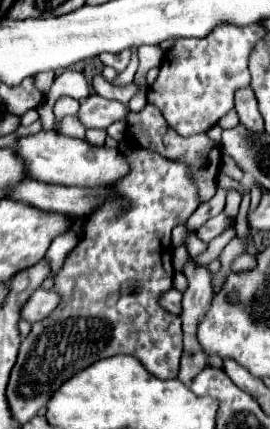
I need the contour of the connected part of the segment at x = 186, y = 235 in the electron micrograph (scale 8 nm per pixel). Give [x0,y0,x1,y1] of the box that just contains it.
[172,223,206,255]

